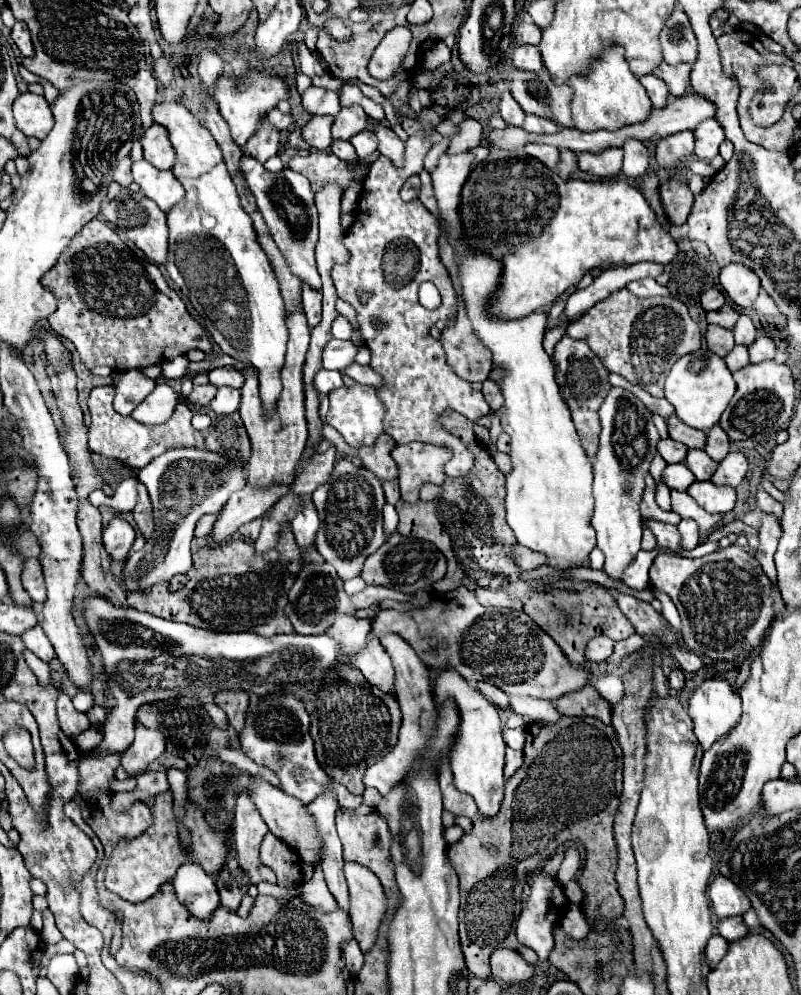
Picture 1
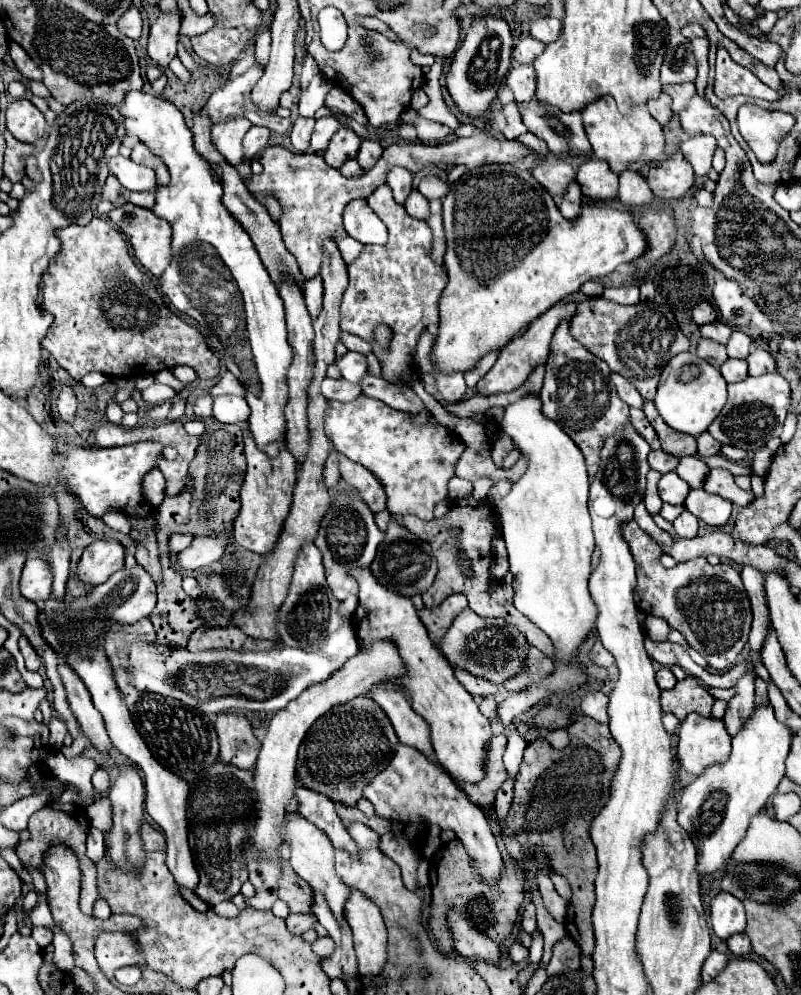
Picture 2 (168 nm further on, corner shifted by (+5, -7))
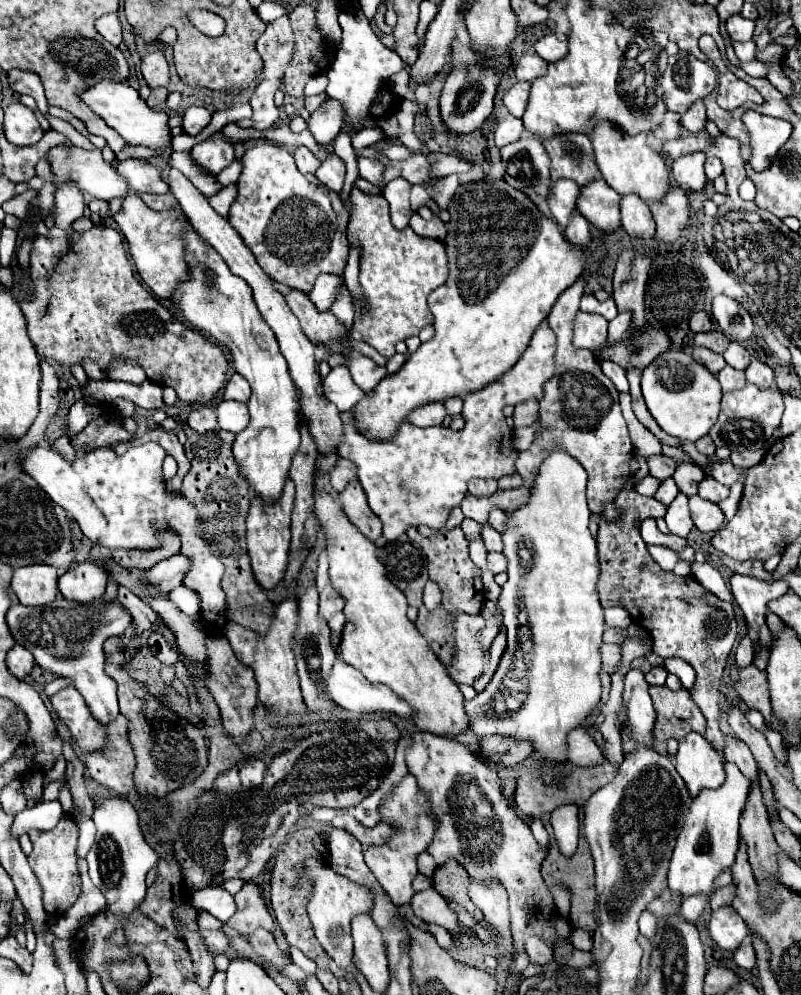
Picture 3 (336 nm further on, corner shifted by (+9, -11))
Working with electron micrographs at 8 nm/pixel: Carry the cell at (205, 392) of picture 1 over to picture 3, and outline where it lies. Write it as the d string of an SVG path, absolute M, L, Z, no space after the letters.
M201 406L189 412L187 416L187 424L195 430L195 432L213 432L217 428L217 418L215 418L215 410L211 406Z

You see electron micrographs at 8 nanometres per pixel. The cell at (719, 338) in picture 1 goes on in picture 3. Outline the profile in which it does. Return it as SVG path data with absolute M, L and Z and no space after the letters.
M697 346L697 348L693 350L693 358L695 358L695 362L703 364L703 366L705 366L709 372L713 372L713 374L719 374L719 372L725 368L725 364L727 364L721 354L715 354L715 352L711 352L711 350L707 350L707 348L701 348L701 346Z

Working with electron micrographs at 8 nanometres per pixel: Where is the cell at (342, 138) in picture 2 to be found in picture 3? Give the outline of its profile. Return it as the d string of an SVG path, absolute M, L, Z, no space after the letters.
M329 150L329 158L321 162L315 176L327 188L331 188L335 192L341 192L343 180L345 180L345 162L337 154L333 154L333 150Z

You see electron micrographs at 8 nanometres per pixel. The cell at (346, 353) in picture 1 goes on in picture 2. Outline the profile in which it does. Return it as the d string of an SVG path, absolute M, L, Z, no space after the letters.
M347 352L335 364L341 368L341 376L349 382L361 382L367 376L367 358L359 352Z

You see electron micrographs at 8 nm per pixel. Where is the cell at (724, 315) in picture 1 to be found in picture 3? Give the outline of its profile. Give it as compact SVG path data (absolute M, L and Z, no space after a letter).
M709 330L709 332L701 332L701 334L695 334L695 346L705 346L717 354L723 354L729 346L729 338L719 332L719 330Z

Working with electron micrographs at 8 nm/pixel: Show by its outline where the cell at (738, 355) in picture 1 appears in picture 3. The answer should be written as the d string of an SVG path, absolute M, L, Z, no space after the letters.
M725 366L719 374L717 374L717 380L721 382L721 388L723 392L729 392L729 390L737 390L737 388L743 388L747 384L745 380L745 374L741 370L735 370L731 366Z

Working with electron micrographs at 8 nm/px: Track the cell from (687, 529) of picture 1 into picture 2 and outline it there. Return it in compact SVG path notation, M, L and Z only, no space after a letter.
M683 510L683 514L679 514L673 520L673 526L681 538L695 538L697 536L697 522L699 520L689 510Z

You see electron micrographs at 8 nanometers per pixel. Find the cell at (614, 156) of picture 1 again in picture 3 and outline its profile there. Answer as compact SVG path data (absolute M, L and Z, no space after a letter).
M603 180L589 182L581 186L581 194L577 200L577 210L597 228L605 232L615 232L621 226L619 220L619 194L611 190Z

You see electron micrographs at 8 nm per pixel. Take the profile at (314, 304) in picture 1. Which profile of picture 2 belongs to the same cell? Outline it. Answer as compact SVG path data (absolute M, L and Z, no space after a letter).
M319 274L305 282L303 296L305 296L305 304L307 304L311 318L315 318L321 310L321 304L323 304L323 278Z

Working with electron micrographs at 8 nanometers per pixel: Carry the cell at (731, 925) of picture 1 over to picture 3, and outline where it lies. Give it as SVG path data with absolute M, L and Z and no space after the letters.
M747 936L747 940L733 952L733 958L735 958L735 962L737 962L741 968L751 970L751 968L755 966L755 950L753 950L753 946L751 946L749 936Z

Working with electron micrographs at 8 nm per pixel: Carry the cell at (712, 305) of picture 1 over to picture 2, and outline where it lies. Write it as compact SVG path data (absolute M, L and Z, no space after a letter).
M701 302L693 308L693 320L701 326L701 324L709 324L717 320L717 312L713 310L713 306L709 302Z

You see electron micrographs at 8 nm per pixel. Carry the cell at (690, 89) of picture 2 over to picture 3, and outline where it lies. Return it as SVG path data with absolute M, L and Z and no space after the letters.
M693 102L687 112L681 114L681 126L685 130L691 130L691 132L699 132L699 130L705 130L705 106L703 102Z

